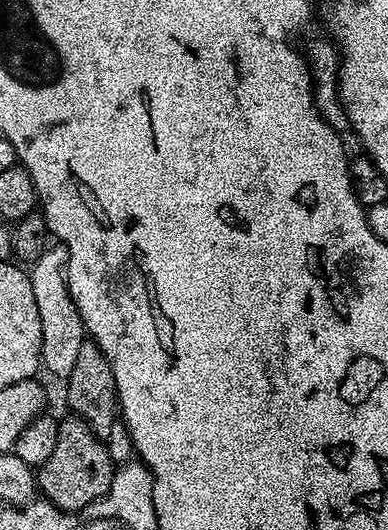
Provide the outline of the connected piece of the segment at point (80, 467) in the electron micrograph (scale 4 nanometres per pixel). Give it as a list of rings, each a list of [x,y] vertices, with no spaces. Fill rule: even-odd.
[[[67,415],[59,421],[53,455],[37,473],[37,489],[46,500],[64,511],[78,511],[107,494],[116,466],[112,464],[107,442],[95,434],[80,417]]]

